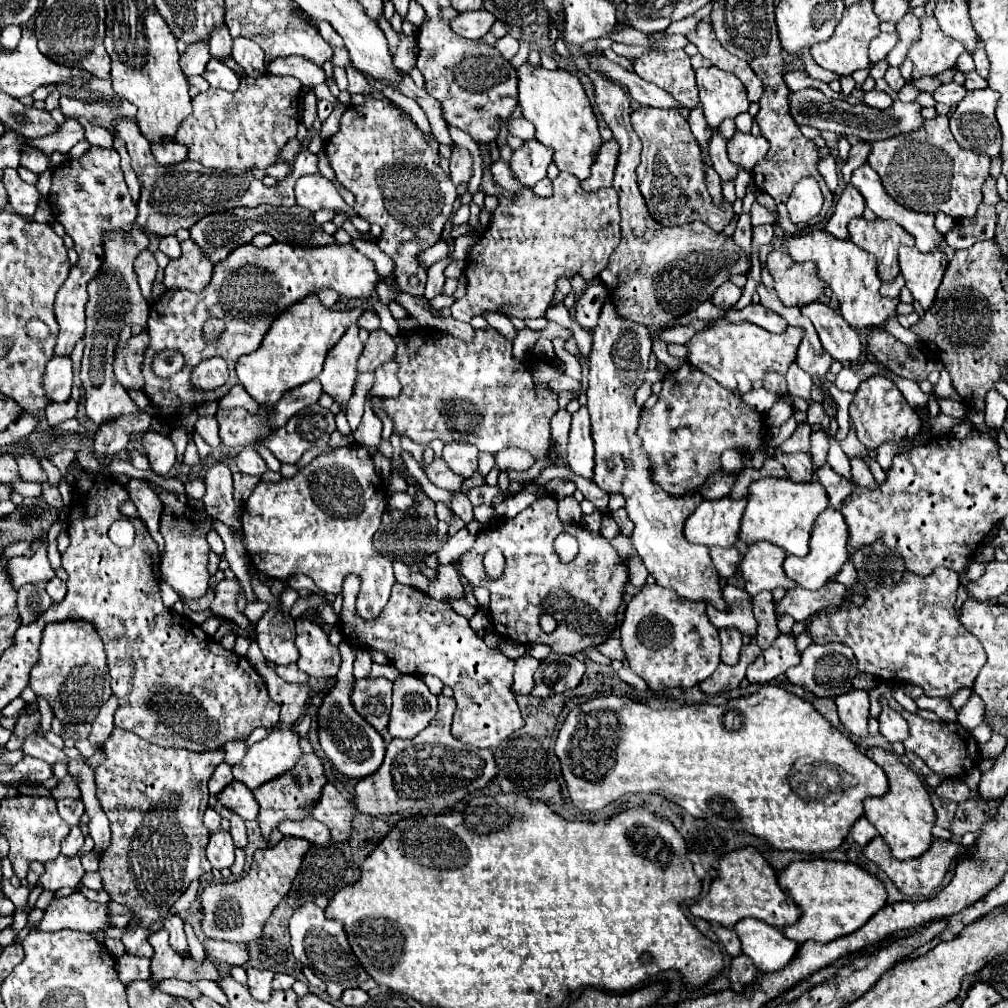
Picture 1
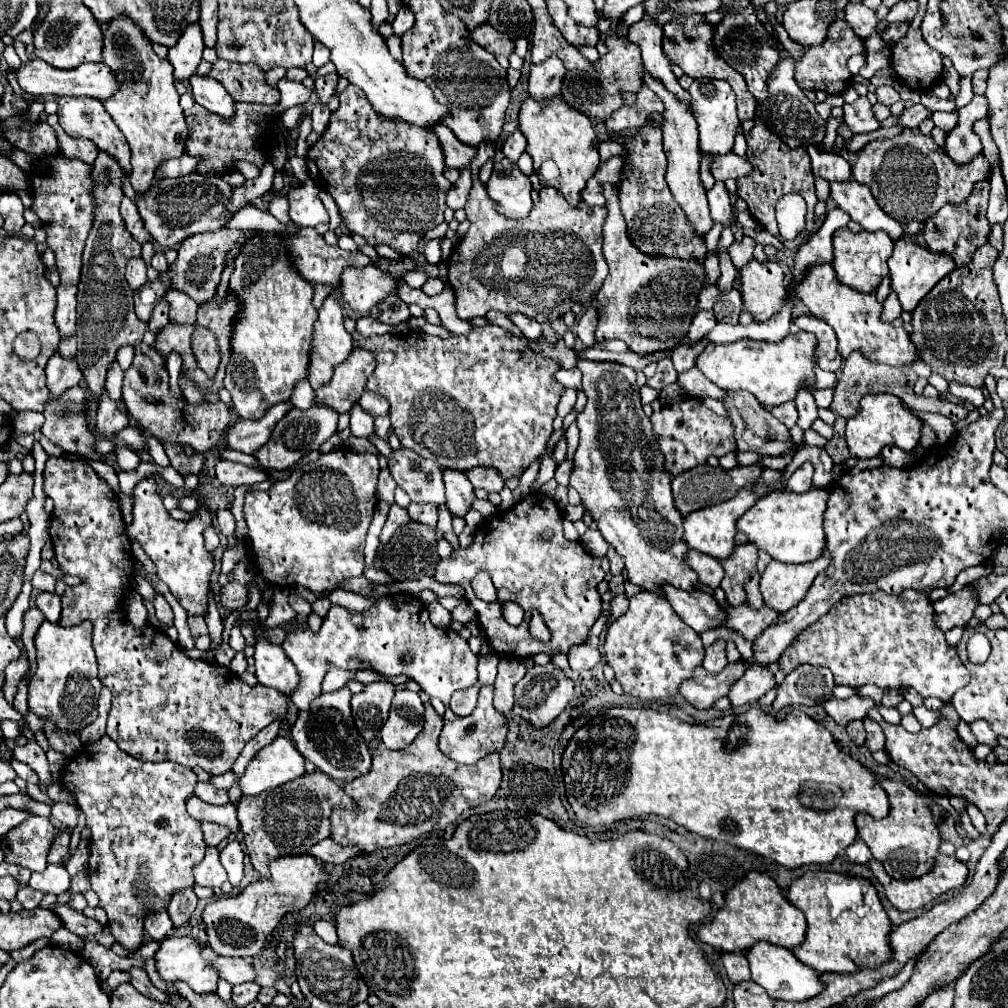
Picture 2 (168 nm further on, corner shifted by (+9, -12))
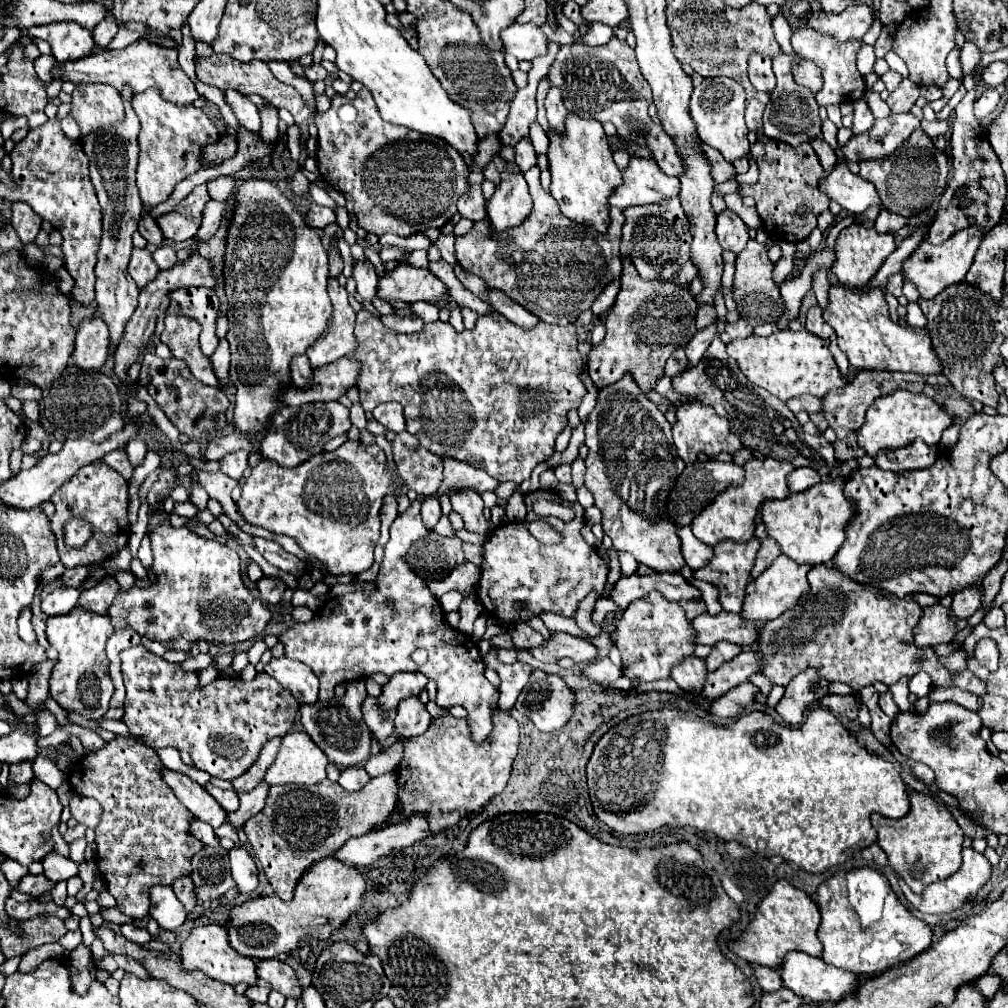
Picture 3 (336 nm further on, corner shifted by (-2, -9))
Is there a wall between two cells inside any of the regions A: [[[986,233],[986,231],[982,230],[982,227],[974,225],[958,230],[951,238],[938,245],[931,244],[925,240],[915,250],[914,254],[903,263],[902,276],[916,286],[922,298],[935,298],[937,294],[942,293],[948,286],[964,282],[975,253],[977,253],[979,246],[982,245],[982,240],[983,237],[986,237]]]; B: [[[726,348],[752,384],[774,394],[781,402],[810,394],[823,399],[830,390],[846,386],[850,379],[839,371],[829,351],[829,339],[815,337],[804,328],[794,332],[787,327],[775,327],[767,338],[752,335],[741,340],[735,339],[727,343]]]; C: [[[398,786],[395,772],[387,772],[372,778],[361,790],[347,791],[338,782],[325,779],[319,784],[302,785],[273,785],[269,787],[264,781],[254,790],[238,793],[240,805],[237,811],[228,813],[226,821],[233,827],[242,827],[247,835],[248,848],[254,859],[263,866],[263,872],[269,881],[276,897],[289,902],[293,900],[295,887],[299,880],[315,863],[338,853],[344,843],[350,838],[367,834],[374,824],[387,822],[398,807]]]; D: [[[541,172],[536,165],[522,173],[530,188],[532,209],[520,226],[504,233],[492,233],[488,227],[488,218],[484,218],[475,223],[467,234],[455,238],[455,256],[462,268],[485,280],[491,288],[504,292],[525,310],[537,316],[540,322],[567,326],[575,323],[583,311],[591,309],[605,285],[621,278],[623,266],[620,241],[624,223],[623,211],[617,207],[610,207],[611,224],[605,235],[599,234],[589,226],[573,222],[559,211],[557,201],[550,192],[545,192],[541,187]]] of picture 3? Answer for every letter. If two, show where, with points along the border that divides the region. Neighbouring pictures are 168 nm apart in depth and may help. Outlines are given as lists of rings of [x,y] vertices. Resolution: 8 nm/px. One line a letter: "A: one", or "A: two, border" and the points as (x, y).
A: one
B: one
C: two, border (269, 787), (262, 808), (242, 827)
D: one

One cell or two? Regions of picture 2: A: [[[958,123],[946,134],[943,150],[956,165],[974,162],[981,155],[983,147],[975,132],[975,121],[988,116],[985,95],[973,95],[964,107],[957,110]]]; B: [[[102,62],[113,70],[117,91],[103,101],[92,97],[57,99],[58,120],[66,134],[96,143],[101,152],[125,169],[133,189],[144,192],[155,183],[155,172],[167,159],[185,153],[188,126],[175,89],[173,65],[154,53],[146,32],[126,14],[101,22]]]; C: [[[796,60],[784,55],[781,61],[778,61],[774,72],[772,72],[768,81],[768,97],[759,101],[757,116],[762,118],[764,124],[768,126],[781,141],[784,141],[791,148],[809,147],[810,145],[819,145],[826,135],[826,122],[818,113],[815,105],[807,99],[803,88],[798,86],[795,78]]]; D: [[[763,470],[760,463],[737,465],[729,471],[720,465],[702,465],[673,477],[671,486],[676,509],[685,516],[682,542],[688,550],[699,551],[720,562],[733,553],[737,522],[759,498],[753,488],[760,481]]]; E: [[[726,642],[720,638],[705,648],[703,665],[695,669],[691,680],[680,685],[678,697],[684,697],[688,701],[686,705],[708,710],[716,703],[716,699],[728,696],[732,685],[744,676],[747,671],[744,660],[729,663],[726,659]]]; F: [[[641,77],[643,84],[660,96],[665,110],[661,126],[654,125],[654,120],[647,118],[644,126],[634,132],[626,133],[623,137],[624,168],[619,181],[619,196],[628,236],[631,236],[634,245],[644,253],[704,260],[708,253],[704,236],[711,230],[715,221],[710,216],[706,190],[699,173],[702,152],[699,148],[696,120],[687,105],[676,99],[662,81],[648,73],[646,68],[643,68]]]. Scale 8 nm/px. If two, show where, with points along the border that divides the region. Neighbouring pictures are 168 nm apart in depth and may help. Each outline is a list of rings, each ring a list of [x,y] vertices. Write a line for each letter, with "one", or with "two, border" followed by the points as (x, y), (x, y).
A: one
B: two, border (103, 102), (102, 105), (105, 111), (125, 138), (130, 149), (131, 168), (128, 175)
C: one
D: two, border (754, 483), (746, 484), (727, 500), (709, 504), (685, 516)
E: two, border (728, 662), (722, 670), (716, 673), (707, 672), (703, 666)
F: two, border (661, 125), (662, 150), (666, 160), (664, 180), (673, 199), (695, 230), (703, 236)

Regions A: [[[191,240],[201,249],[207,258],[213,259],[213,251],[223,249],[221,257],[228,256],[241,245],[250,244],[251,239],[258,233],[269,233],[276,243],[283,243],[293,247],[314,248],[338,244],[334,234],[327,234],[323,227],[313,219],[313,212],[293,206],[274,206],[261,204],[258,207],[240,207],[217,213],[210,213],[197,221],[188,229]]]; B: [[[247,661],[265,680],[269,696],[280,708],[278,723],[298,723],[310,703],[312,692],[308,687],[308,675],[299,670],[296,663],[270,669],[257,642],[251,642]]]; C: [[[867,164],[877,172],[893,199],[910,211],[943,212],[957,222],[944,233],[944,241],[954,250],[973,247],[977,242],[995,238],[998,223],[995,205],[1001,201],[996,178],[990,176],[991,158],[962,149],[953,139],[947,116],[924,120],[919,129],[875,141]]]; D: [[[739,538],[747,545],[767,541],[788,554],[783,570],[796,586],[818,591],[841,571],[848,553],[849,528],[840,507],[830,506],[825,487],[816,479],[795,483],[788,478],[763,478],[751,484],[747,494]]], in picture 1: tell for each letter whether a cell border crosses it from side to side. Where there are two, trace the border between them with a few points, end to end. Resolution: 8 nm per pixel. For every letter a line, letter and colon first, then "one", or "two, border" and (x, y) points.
A: one
B: two, border (274, 669), (288, 682), (306, 684)
C: two, border (990, 176), (981, 186), (981, 199), (975, 214), (957, 221)
D: two, border (830, 506), (816, 517), (817, 522), (809, 537), (808, 553), (804, 556), (788, 554)

